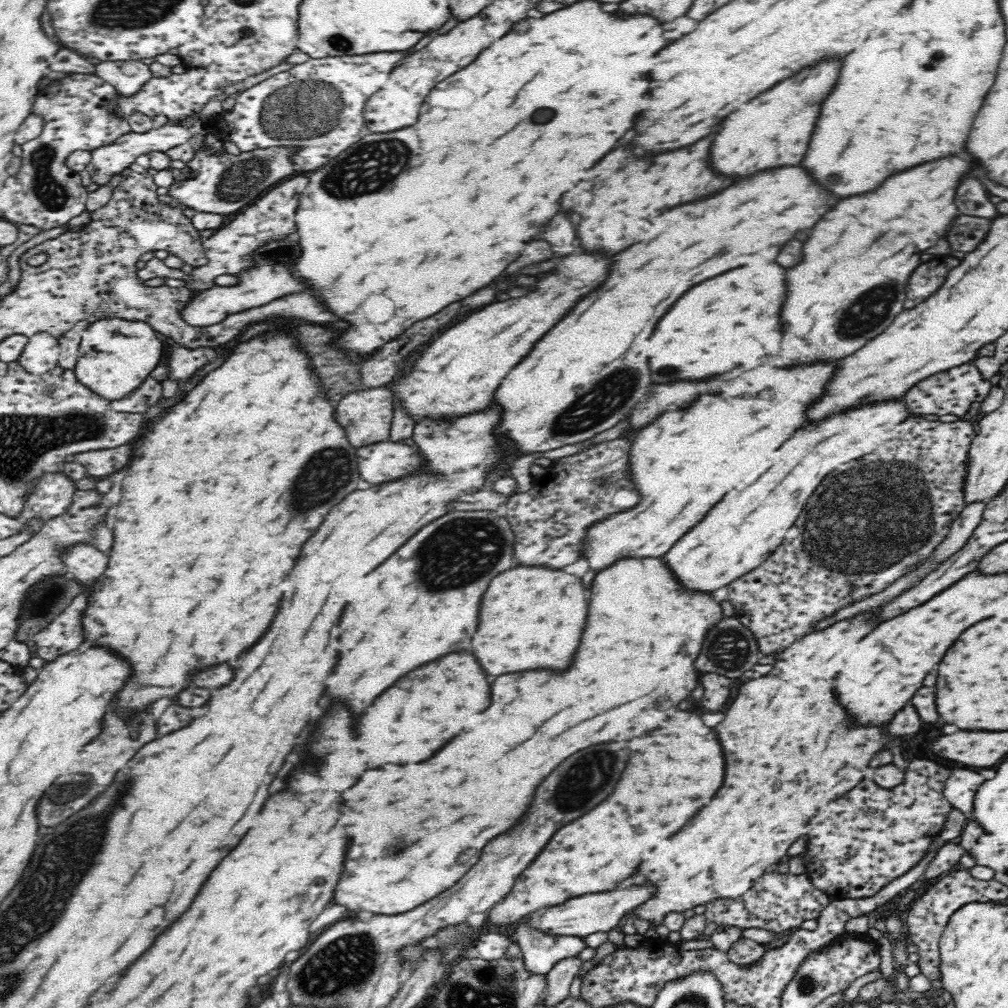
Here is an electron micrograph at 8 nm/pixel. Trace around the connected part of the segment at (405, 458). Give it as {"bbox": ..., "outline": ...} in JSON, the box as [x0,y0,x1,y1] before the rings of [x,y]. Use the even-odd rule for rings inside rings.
{"bbox":[356,442,420,484],"outline":[[[374,442],[356,448],[358,470],[362,480],[380,484],[392,478],[410,474],[420,464],[420,456],[414,446],[402,442]]]}

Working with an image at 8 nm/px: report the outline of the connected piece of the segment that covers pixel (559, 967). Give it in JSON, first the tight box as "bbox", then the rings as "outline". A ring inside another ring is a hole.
{"bbox":[543,955,584,1006],"outline":[[[578,955],[558,959],[558,962],[546,974],[546,989],[543,1000],[546,1005],[556,1006],[570,996],[572,980],[582,970],[584,960]]]}

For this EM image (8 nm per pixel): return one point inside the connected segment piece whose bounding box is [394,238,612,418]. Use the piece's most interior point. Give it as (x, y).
(460, 372)

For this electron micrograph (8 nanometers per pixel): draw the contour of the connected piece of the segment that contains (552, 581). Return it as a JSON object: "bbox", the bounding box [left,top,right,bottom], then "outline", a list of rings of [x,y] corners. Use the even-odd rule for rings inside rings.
{"bbox":[472,566,586,674],"outline":[[[514,566],[510,570],[500,572],[490,588],[484,594],[482,610],[480,610],[480,626],[472,638],[474,654],[480,658],[484,670],[488,674],[506,674],[530,668],[564,668],[572,660],[576,646],[580,644],[580,636],[586,624],[586,588],[580,576],[568,574],[566,570],[554,570],[550,566]]]}

